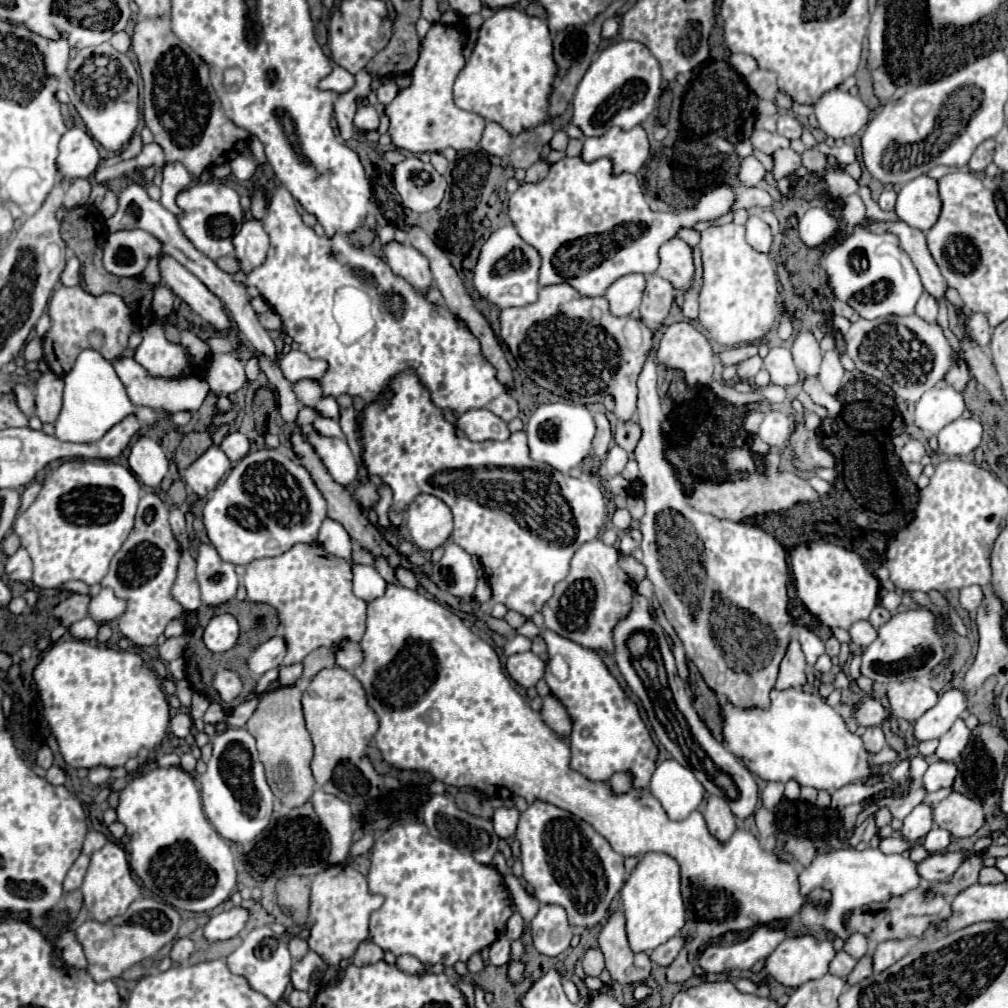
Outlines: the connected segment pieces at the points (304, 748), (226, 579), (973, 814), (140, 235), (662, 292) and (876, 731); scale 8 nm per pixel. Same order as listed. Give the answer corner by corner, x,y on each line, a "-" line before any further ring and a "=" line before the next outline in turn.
297,685
279,687
271,693
265,693
261,695
259,705
249,719
249,733
257,739
259,759
267,771
267,783
275,797
287,807
303,805
317,787
309,769
313,759
313,743
305,727
301,695
303,691
=
199,543
197,579
201,585
201,601
209,607
227,603
235,597
239,587
235,565
219,559
219,553
211,543
=
951,793
933,807
933,823
947,829
955,839
971,837
985,825
985,813
981,803
961,793
=
115,231
103,247
103,267
117,277
139,277
151,257
161,253
161,243
147,231
=
651,273
647,277
643,303
641,303
641,309
639,309
641,319
651,329
659,329
663,325
663,319
667,317
671,305
673,305
673,299
675,299
675,289
671,287
671,283
667,283
657,273
=
867,727
867,731
863,733
861,739
863,739
863,743
871,755
877,755
885,745
885,735
879,727

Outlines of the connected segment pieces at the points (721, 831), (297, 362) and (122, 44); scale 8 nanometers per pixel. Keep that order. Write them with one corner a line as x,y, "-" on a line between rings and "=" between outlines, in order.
709,797
707,801
707,809
703,813
707,829
711,831
711,835
715,839
719,839
721,843
727,843
727,839
731,839
731,835
735,833
737,825
735,825
735,815
729,809
725,799
719,797
=
289,351
279,359
279,367
283,375
295,383
299,379
321,379
323,371
327,369
327,363
323,359
311,359
303,351
=
119,31
119,33
115,33
115,35
111,37
111,45
113,45
117,51
125,53
125,51
131,47
131,39
129,39
129,35
127,35
125,31

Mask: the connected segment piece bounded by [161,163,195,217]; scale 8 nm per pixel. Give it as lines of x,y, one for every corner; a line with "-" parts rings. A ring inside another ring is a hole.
169,163
163,169
163,183
161,183
161,205
165,209
169,209
173,215
183,215
183,211
179,211
179,205
175,203
177,195
187,189
191,183
195,181
195,177
181,165
181,163

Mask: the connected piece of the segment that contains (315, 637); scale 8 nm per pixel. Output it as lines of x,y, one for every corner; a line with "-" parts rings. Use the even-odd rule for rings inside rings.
319,543
293,545
279,557
255,559
245,567
247,599
271,605
283,627
287,653
283,665
301,663
317,647
337,647
343,639
361,641
367,603
353,595
351,563
331,557

